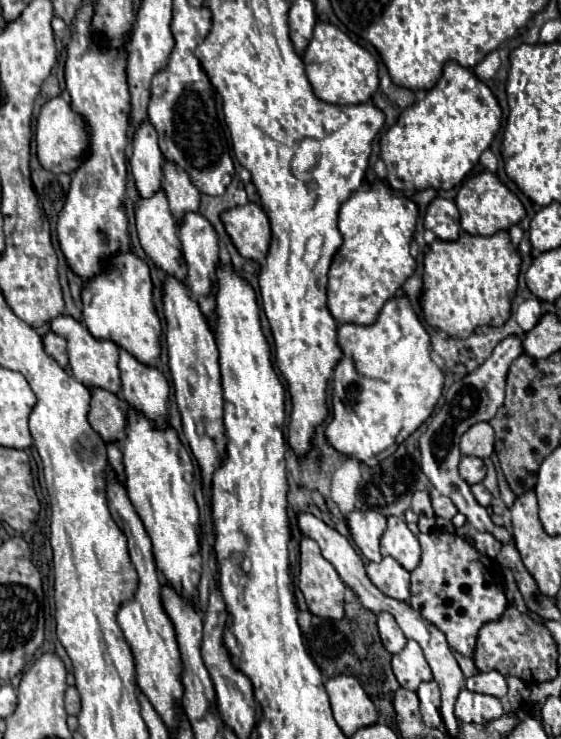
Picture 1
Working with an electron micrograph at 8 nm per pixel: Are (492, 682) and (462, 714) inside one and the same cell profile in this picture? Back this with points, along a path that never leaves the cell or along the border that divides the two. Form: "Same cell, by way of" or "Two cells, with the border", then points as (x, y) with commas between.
Two cells, with the border (465, 687), (469, 691), (474, 691), (475, 693), (482, 693), (485, 695), (493, 695), (493, 697), (498, 697), (500, 699)

